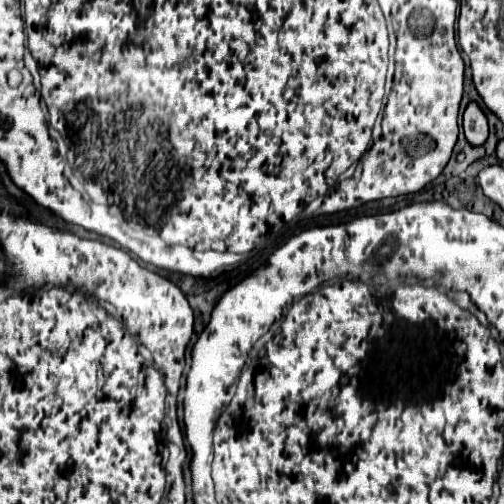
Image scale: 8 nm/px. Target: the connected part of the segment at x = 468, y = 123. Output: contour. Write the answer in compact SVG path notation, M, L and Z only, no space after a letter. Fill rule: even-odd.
M469 103L469 107L463 113L463 133L473 147L481 147L489 137L487 117L483 115L477 103Z

